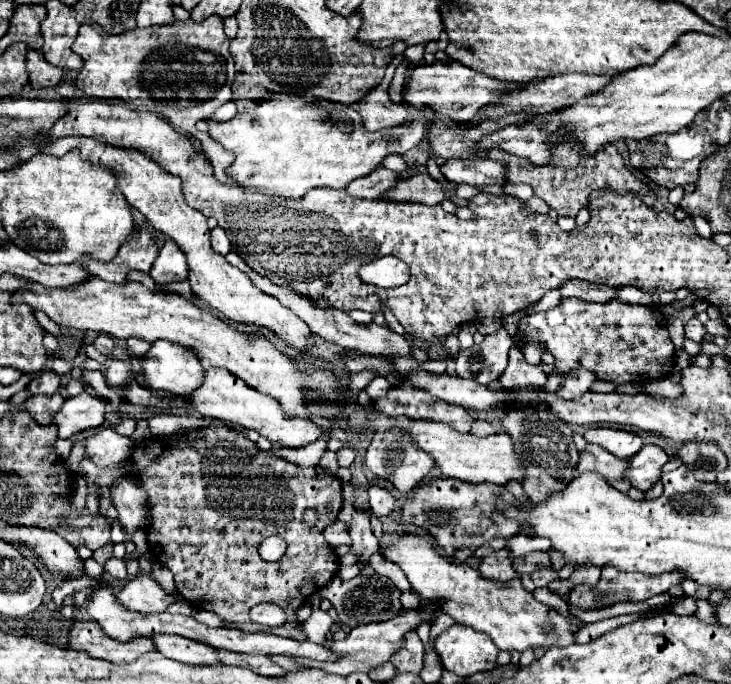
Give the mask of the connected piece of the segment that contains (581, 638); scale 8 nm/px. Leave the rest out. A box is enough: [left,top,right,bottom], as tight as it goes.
[574,615,640,643]

